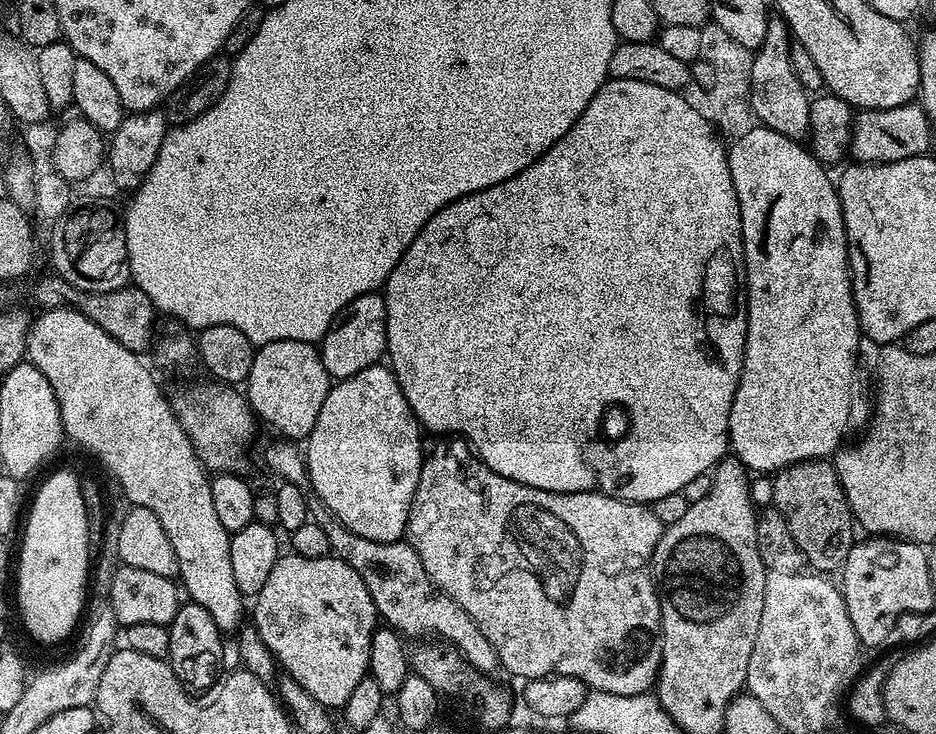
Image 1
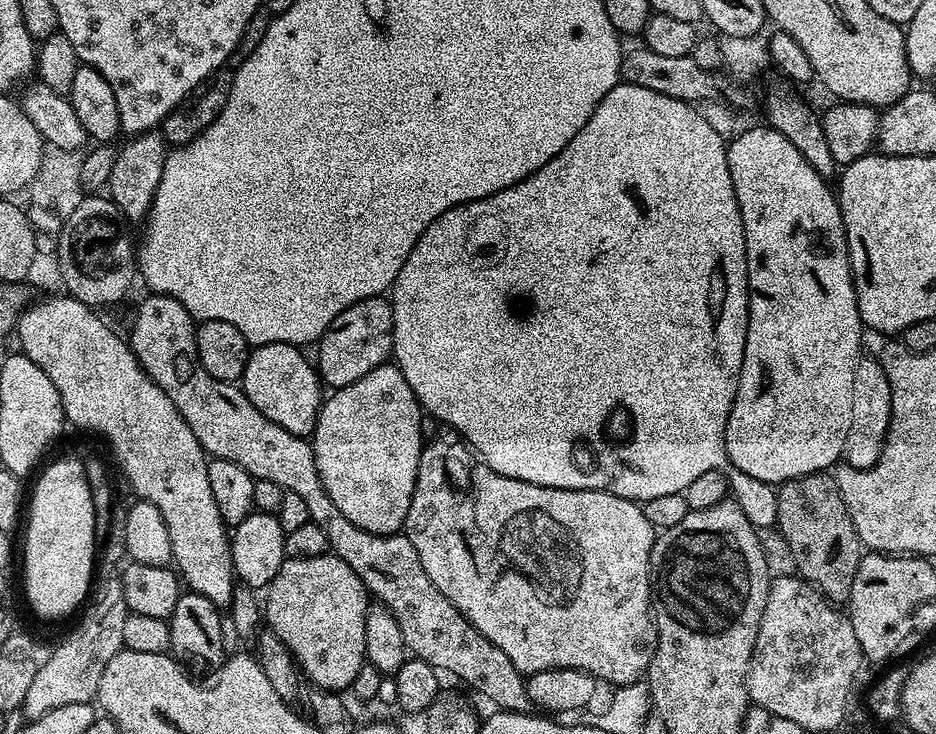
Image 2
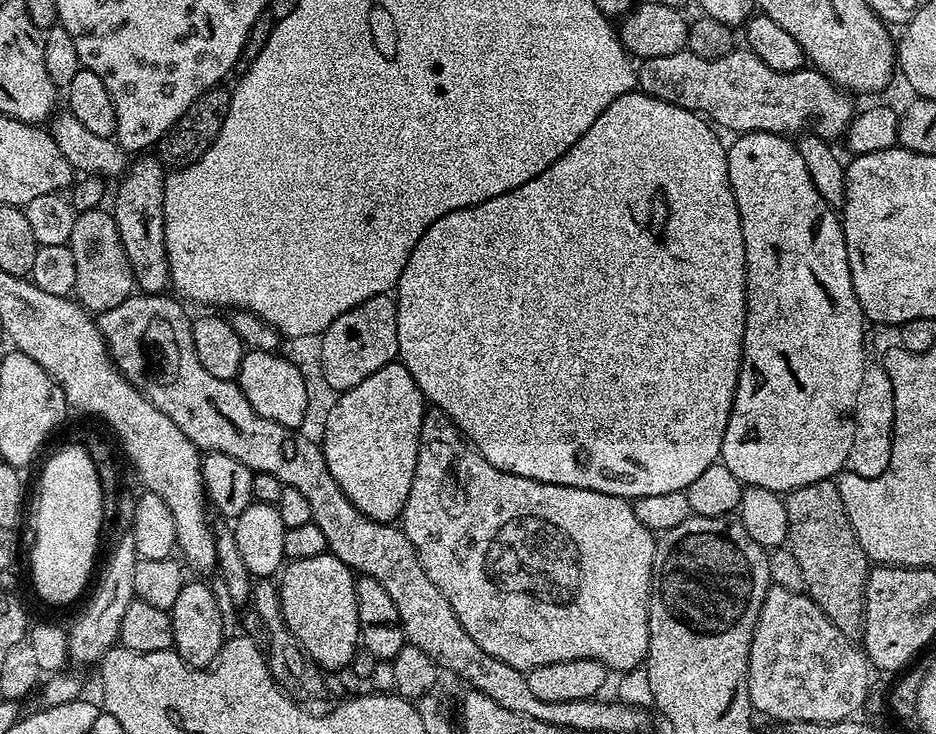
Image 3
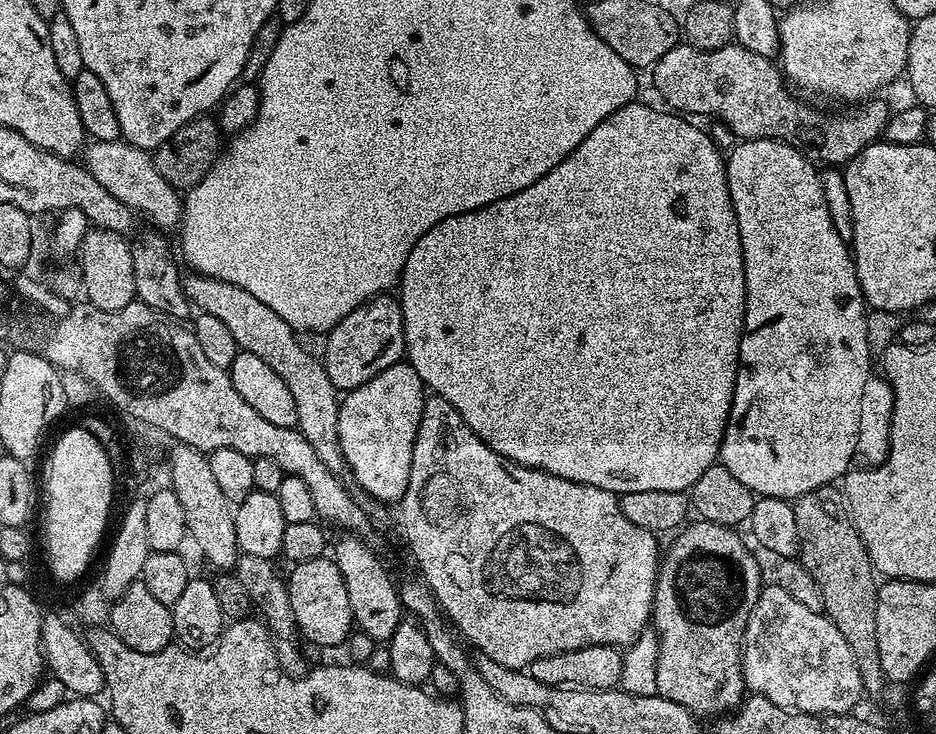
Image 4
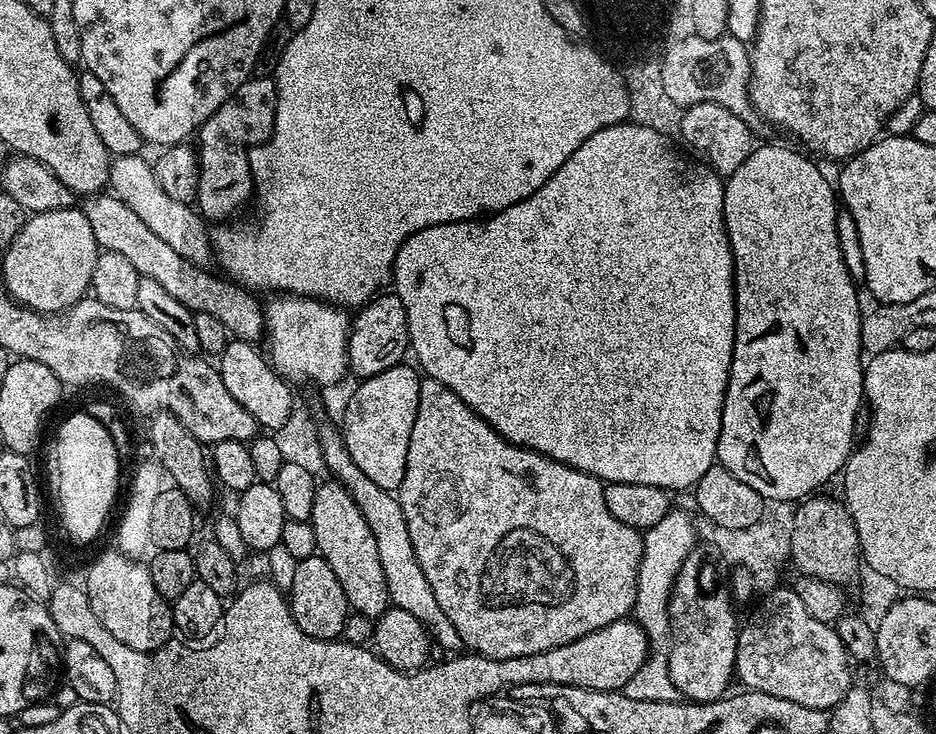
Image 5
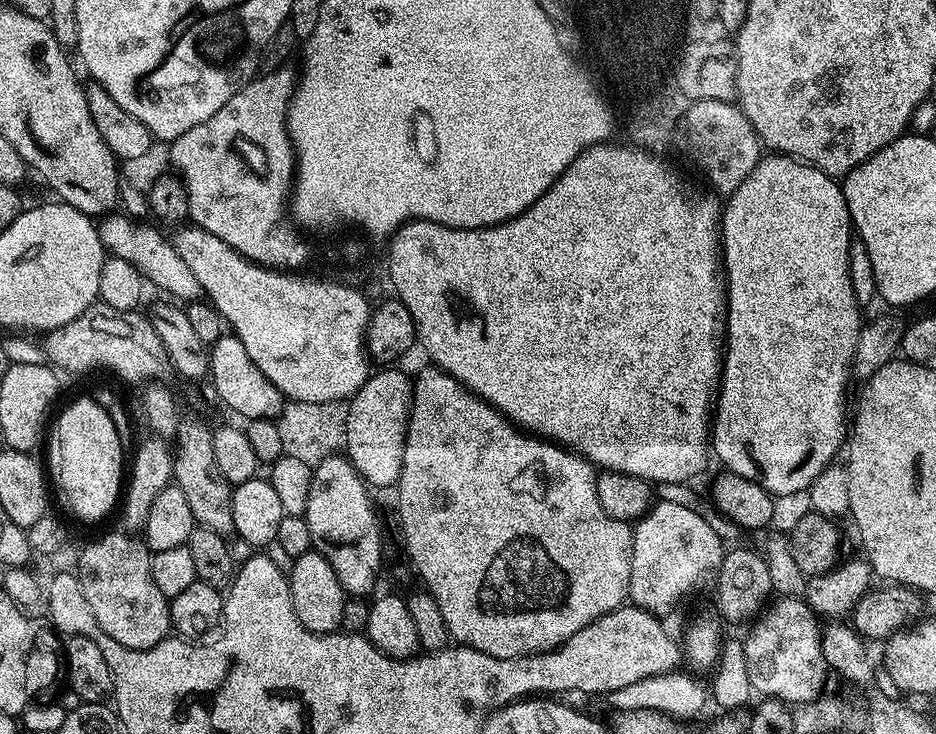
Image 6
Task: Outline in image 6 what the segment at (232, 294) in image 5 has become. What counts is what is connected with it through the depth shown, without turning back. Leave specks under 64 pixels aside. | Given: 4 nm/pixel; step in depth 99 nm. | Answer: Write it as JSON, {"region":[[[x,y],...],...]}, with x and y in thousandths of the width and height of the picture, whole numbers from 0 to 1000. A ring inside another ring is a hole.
{"region":[[[136,292],[121,293],[119,297],[111,297],[106,301],[107,327],[111,331],[112,339],[119,347],[130,351],[135,357],[139,357],[150,369],[155,383],[159,388],[162,387],[167,392],[172,392],[175,398],[181,398],[184,405],[192,411],[204,411],[215,402],[214,386],[212,379],[207,379],[203,362],[199,362],[199,357],[194,357],[194,351],[190,346],[187,331],[183,326],[179,327],[170,316],[170,309],[160,311]]]}

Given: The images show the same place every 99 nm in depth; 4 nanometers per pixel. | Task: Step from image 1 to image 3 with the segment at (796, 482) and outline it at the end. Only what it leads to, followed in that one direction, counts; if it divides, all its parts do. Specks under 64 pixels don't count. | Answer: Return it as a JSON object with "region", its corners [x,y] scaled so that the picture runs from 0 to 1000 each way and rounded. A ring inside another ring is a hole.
{"region":[[[889,654],[870,657],[837,677],[843,711],[840,745],[853,760],[862,811],[906,871],[920,865],[923,849],[923,815],[929,764],[900,689],[897,666]]]}

